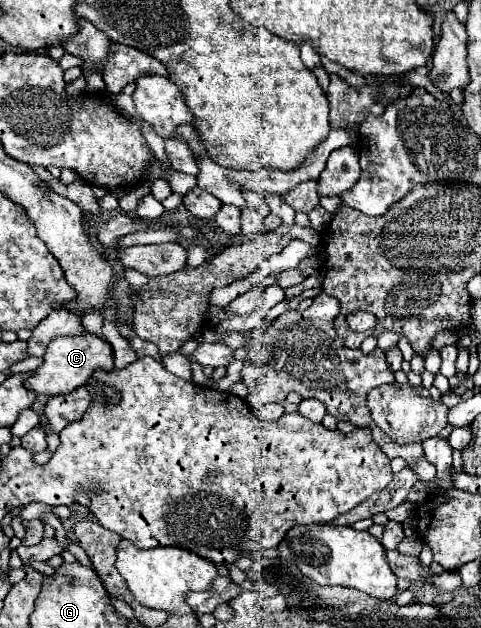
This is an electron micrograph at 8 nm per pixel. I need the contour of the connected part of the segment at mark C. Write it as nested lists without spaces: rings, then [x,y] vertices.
[[[85,334],[85,336],[65,336],[65,338],[55,338],[49,342],[49,348],[45,352],[45,362],[41,368],[35,370],[35,374],[25,382],[25,386],[37,394],[45,396],[57,396],[57,394],[69,394],[75,388],[83,386],[89,382],[89,376],[97,368],[105,368],[105,372],[113,370],[113,348],[109,342],[95,334]]]

